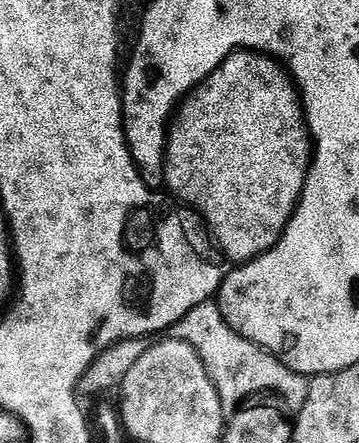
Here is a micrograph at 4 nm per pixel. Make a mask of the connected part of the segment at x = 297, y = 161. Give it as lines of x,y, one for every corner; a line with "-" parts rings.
241,50
230,53
226,58
226,62
222,62
222,66
218,66
218,70
214,70
214,74
210,74
210,78
205,80
191,96
185,99
175,113
168,133
168,153
164,163
164,182
167,191
179,203
200,213
203,223
206,225
207,231
214,237
219,251
229,261
232,259
236,260
232,262
247,262
269,252
282,238
286,226
291,223
292,216
296,213
296,207
300,204
300,195
304,192
308,170
312,167
313,151
314,145
308,131
308,118
304,114
304,102
300,99
300,93
284,65
279,60
272,59
271,56

